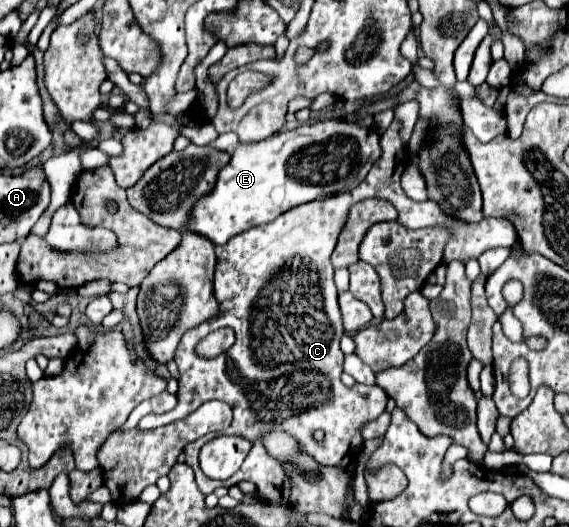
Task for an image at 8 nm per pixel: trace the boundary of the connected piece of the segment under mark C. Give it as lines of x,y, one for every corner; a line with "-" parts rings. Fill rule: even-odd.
396,118
388,128
388,134
382,138
380,148
380,158
354,190
296,206
280,214
276,220
254,226
252,230
230,238
224,246
214,248
218,260
214,272
214,296
220,302
220,314
188,330
178,346
178,406
168,414
148,414
138,422
138,430
152,430
188,418
208,400
222,400
232,406
232,424
222,434
242,436
252,442
252,448
234,476
228,480
212,480
200,470
198,452
216,434
206,434
190,442
184,448
184,454
186,464
196,474
200,492
210,494
218,486
234,486
242,480
250,480
268,502
288,504
290,478
286,478
282,466
266,454
260,442
262,430
288,430
318,462
324,462
326,466
350,466
352,458
358,456
362,442
358,426
384,412
388,396
380,386
356,383
348,387
340,380
344,364
340,338
344,336
344,328
336,302
338,296
330,254
352,204
366,198
384,198
396,206
398,222
406,228
444,226
450,230
448,244
444,246
444,262
447,264
452,260
466,262
478,258
490,248
512,246
518,240
518,234
508,220
484,218
478,224
466,224
442,214
436,202
410,200
400,188
400,176
406,168
406,148
402,146
400,122
-
224,326
236,332
236,344
214,360
198,358
194,352
196,344
208,332
-
314,430
326,432
322,444
312,438

